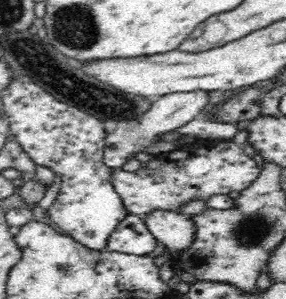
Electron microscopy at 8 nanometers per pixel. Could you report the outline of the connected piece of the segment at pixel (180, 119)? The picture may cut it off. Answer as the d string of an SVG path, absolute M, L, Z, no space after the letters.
M208 90L172 92L158 97L147 114L139 116L137 120L117 122L115 130L106 134L102 163L111 169L123 166L127 158L133 158L139 152L146 152L144 148L153 139L159 139L161 134L173 131L195 118L200 118L205 113L205 106L209 102L211 102L211 91Z

